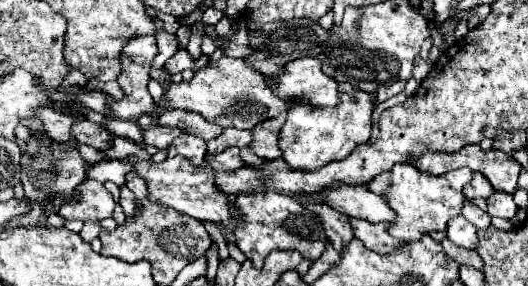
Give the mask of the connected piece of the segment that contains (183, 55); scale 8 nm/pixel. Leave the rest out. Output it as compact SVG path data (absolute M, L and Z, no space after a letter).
M179 50L175 56L169 58L169 64L165 64L167 72L169 74L175 74L175 72L183 72L185 68L191 68L191 70L197 70L197 68L203 68L203 66L209 66L211 64L211 58L201 54L199 58L193 58L187 50Z

